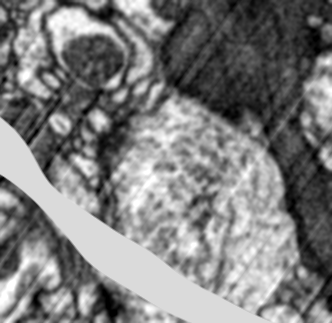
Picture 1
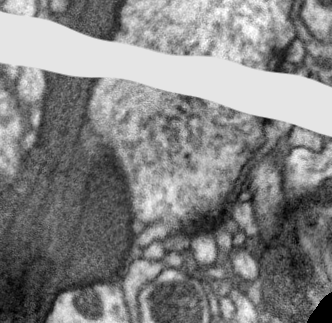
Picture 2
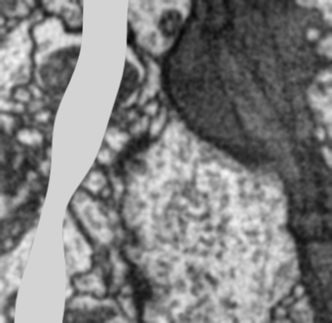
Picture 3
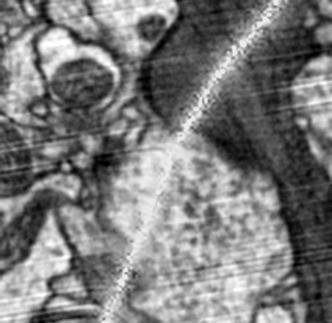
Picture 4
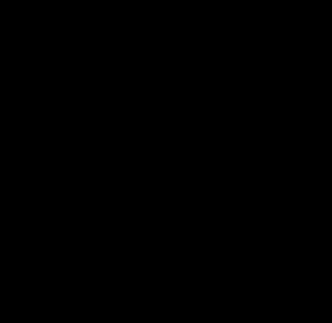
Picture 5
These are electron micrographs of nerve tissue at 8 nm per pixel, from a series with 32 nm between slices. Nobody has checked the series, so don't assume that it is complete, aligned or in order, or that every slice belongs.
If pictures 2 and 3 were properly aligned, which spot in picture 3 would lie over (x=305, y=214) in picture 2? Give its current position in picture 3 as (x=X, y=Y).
(x=18, y=204)

